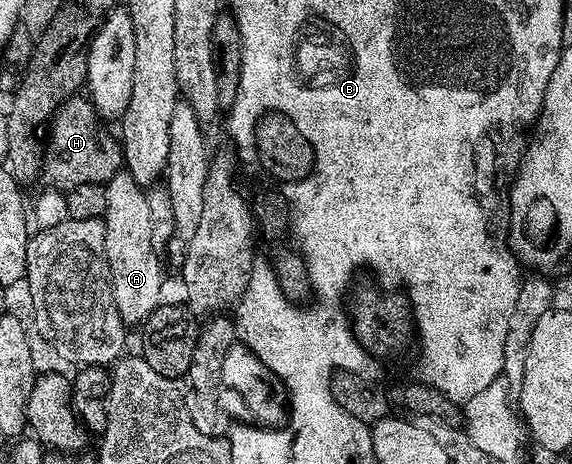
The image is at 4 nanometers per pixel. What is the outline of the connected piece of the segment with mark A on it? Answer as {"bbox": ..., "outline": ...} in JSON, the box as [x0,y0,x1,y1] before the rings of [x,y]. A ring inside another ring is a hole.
{"bbox":[104,169,163,325],"outline":[[[125,169],[104,184],[106,214],[104,222],[104,249],[110,288],[116,309],[127,325],[141,324],[163,302],[162,267],[158,264],[159,252],[152,247],[152,221],[148,218],[146,191]]]}

